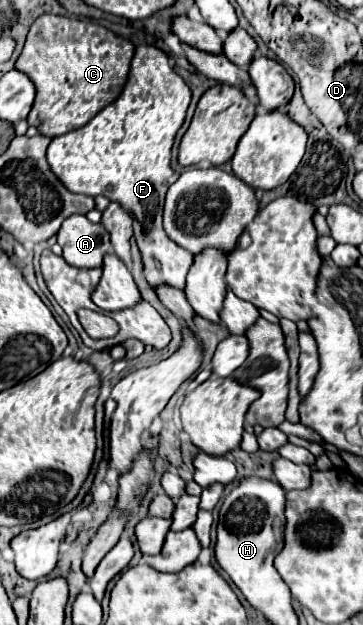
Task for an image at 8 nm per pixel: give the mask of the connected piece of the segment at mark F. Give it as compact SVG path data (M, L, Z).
M141 45L137 47L135 57L131 61L129 79L125 83L123 93L111 105L99 111L85 127L65 133L61 137L55 137L47 149L47 161L49 161L51 171L55 173L55 177L63 181L63 185L67 185L67 189L71 189L71 193L83 193L89 197L105 195L109 201L119 203L127 213L133 215L135 241L143 255L145 277L153 287L157 287L159 283L169 283L177 289L183 289L185 275L189 267L193 265L193 253L189 253L181 245L175 245L175 241L167 237L163 229L163 221L161 221L165 193L169 185L179 177L171 169L169 161L171 161L171 147L173 147L175 135L185 121L189 101L191 101L191 89L171 69L169 57L157 47Z

